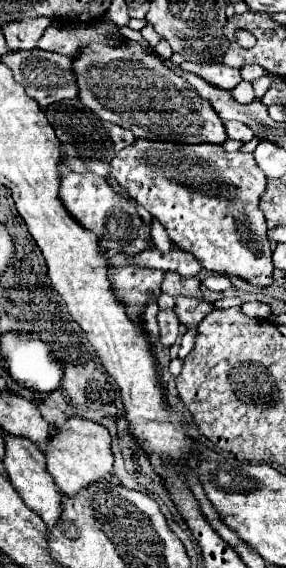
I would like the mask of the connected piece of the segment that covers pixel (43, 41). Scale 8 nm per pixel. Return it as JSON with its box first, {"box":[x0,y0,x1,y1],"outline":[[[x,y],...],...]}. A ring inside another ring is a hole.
{"box":[38,23,118,57],"outline":[[[108,23],[68,25],[68,27],[50,25],[38,39],[38,49],[72,57],[78,49],[90,43],[114,43],[116,37],[118,37],[118,29]]]}

